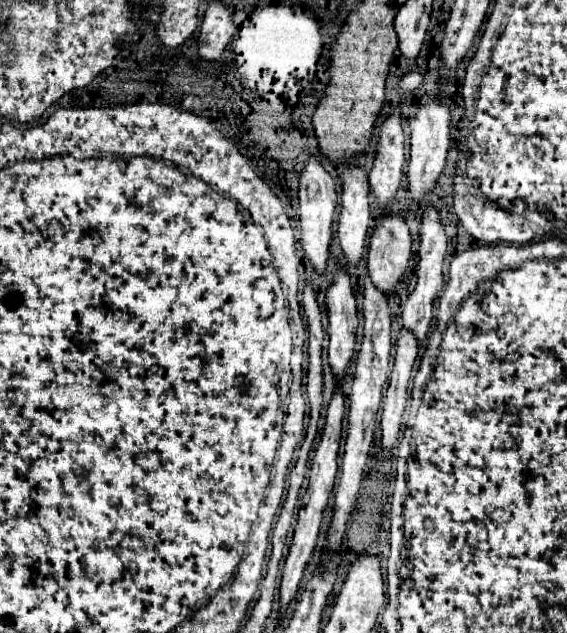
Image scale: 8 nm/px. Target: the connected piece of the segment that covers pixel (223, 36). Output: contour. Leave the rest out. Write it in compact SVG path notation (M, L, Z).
M210 4L198 36L198 54L204 62L214 62L222 56L232 38L232 14L220 4Z

